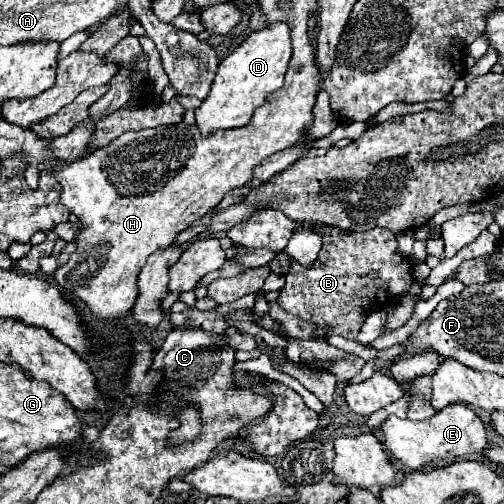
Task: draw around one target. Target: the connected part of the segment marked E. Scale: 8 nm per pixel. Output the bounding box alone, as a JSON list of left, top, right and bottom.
[382,404,492,470]

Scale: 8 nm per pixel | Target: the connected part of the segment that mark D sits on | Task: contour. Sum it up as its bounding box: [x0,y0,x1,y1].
[196,22,290,136]

